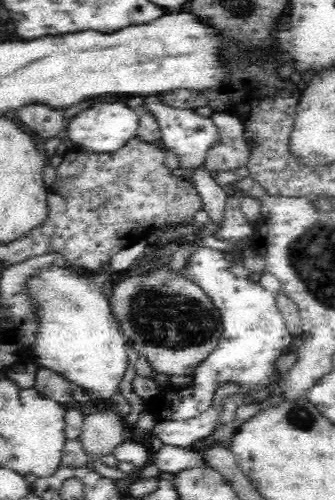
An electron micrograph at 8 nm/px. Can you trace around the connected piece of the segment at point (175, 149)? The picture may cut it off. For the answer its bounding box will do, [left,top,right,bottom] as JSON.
[141,95,217,169]

